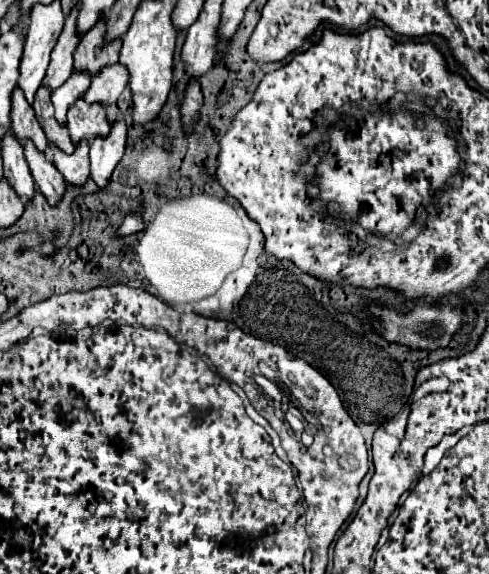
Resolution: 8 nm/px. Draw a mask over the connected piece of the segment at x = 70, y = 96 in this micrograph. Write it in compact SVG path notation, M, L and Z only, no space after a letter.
M74 72L56 92L52 92L54 118L58 120L60 126L66 126L66 112L88 90L88 86L90 86L90 74L88 72Z

